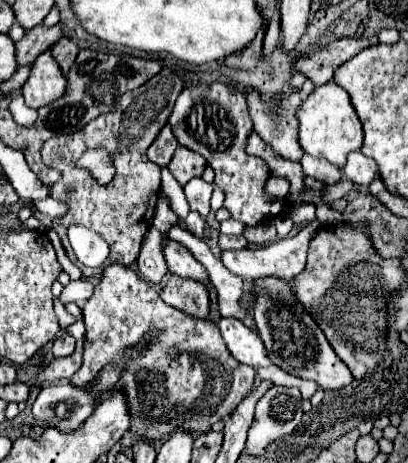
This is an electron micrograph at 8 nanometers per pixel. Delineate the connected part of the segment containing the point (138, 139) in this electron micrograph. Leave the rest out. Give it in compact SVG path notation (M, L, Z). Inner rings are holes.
M163 67L153 79L143 83L139 89L127 91L117 101L117 105L111 113L99 115L97 119L93 119L89 125L85 125L81 131L77 131L73 135L57 135L57 137L51 137L49 141L45 141L45 145L41 149L43 163L59 169L63 173L63 179L59 183L65 187L63 195L69 205L69 213L63 215L61 219L55 219L53 229L61 237L67 257L81 269L83 277L99 277L103 273L103 267L107 267L107 265L113 265L113 263L131 265L137 259L141 241L149 229L149 213L155 211L157 191L161 187L161 169L147 159L145 151L153 143L153 139L157 137L161 127L167 123L181 89L183 89L183 79L173 69ZM97 145L103 145L109 149L115 169L117 169L113 181L107 187L99 185L89 175L89 171L77 167L77 159L87 149L95 149ZM69 225L83 225L83 227L99 233L109 243L111 253L101 267L93 269L93 267L85 267L77 261L77 257L69 245L69 239L67 239Z

